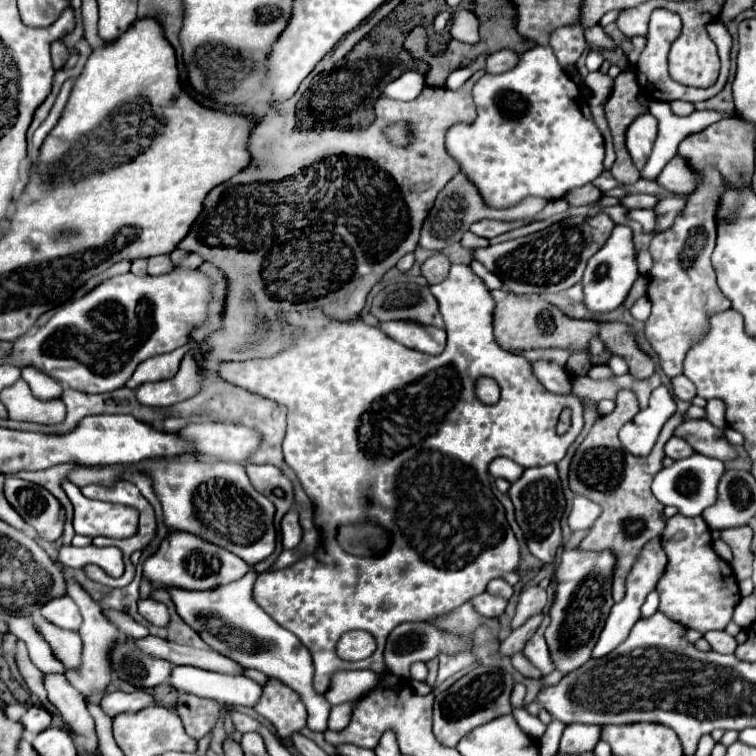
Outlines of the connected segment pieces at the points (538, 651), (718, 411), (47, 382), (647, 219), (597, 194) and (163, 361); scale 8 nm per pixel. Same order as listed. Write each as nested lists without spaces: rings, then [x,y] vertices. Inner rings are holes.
[[[548,615],[544,616],[543,622],[539,629],[535,631],[535,635],[527,641],[525,649],[523,649],[523,655],[543,673],[551,673],[553,671],[553,665],[551,665],[551,659],[549,659],[549,649],[547,649],[547,643],[544,639],[544,629],[547,626],[547,622],[550,623]]]
[[[711,399],[705,405],[705,419],[709,423],[713,423],[715,427],[725,427],[725,405],[721,403],[721,399]]]
[[[25,367],[25,369],[21,369],[21,371],[23,371],[21,377],[29,383],[33,395],[35,395],[37,399],[43,399],[43,401],[61,399],[63,387],[61,387],[55,379],[51,379],[49,375],[45,375],[45,373],[41,373],[41,371],[33,369],[33,367]]]
[[[631,209],[627,211],[627,219],[639,221],[647,233],[651,233],[655,227],[655,213],[651,209]]]
[[[587,183],[583,187],[577,187],[577,189],[569,191],[565,195],[565,199],[569,201],[569,205],[585,205],[585,203],[593,203],[593,201],[601,199],[601,191],[595,185]]]
[[[181,347],[171,353],[163,353],[163,355],[155,355],[151,359],[145,359],[143,363],[139,363],[133,377],[125,383],[125,387],[137,389],[139,385],[143,385],[147,381],[163,381],[163,379],[173,377],[177,373],[179,363],[185,353],[187,353],[187,347]]]

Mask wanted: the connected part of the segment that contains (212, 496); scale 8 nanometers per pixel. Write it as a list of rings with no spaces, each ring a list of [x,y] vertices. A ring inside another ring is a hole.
[[[159,461],[143,467],[153,479],[153,489],[163,505],[169,531],[197,535],[217,547],[223,547],[247,565],[255,565],[275,551],[275,507],[257,493],[241,463],[203,463],[203,461]]]

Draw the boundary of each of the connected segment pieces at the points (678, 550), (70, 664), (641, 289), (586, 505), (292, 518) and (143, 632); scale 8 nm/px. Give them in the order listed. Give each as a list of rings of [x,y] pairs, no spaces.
[[[677,513],[665,521],[665,529],[661,531],[661,547],[667,553],[667,567],[657,583],[657,593],[661,597],[659,609],[669,619],[699,633],[725,629],[741,599],[731,565],[713,551],[711,543],[711,529],[703,517],[683,517]]]
[[[35,617],[35,625],[39,627],[41,635],[49,641],[55,657],[65,665],[65,669],[79,669],[81,665],[81,651],[83,641],[77,631],[65,631],[51,623],[47,623],[43,617]]]
[[[640,274],[634,282],[627,296],[627,300],[631,300],[631,306],[637,299],[645,295],[648,283],[648,280],[645,279],[649,279],[649,277],[647,277],[647,275]]]
[[[577,495],[573,499],[573,507],[567,517],[567,525],[571,527],[571,531],[589,529],[593,525],[593,521],[599,517],[599,513],[601,513],[601,507],[597,503],[591,503],[583,495]]]
[[[287,511],[285,517],[281,519],[281,543],[283,549],[293,549],[301,541],[301,527],[299,527],[299,517],[297,511]]]
[[[103,611],[103,615],[127,638],[141,639],[147,637],[149,631],[144,625],[139,625],[129,613],[125,611]]]

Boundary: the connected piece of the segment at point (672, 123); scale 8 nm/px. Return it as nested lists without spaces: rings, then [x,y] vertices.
[[[649,101],[649,111],[657,117],[659,121],[659,135],[653,147],[651,157],[647,159],[645,167],[641,169],[641,179],[657,179],[661,169],[673,159],[677,153],[677,145],[691,133],[699,133],[701,129],[713,125],[715,121],[721,121],[727,117],[725,113],[717,111],[695,111],[687,117],[675,115],[671,111],[670,105],[665,101]]]

